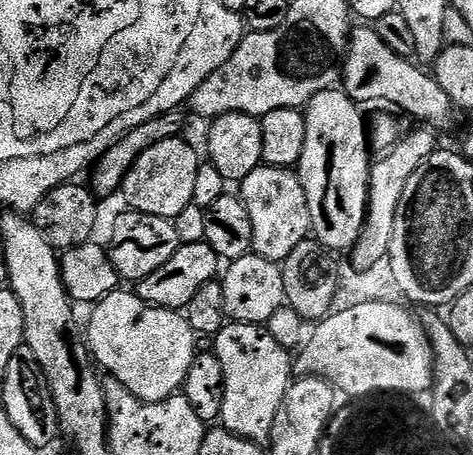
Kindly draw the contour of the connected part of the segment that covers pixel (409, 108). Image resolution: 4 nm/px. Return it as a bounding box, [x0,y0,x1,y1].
[340,26,456,133]

